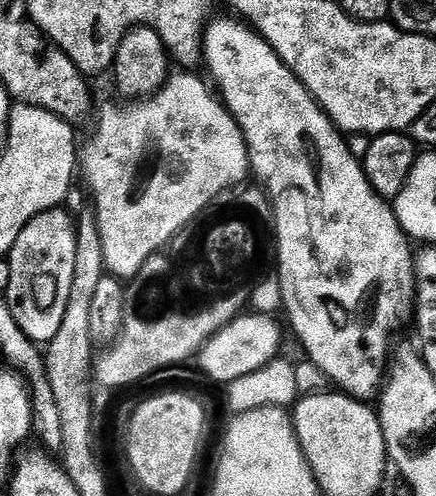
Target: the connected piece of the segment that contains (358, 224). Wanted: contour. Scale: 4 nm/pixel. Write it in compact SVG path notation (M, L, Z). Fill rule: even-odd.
M233 16L230 17L222 17L219 21L214 19L207 24L206 35L202 38L204 65L205 68L210 68L210 73L214 76L215 81L213 84L220 94L222 104L234 116L244 135L246 146L250 152L250 168L253 176L255 178L258 176L266 184L267 191L270 192L270 201L274 204L272 229L276 234L276 273L278 269L278 281L282 284L282 299L286 303L287 311L294 316L294 329L298 332L298 337L302 340L302 345L306 348L315 367L328 380L335 381L338 384L335 386L341 392L359 399L370 399L374 392L375 396L383 388L384 378L388 373L388 358L392 353L390 336L397 331L398 324L405 317L409 318L414 312L414 259L416 253L413 248L410 250L411 238L407 237L405 231L400 227L393 204L374 190L372 183L366 177L363 162L353 157L352 151L347 145L347 138L331 121L330 116L319 107L318 102L304 87L302 80L282 62L280 55L276 55L276 51L253 27Z

